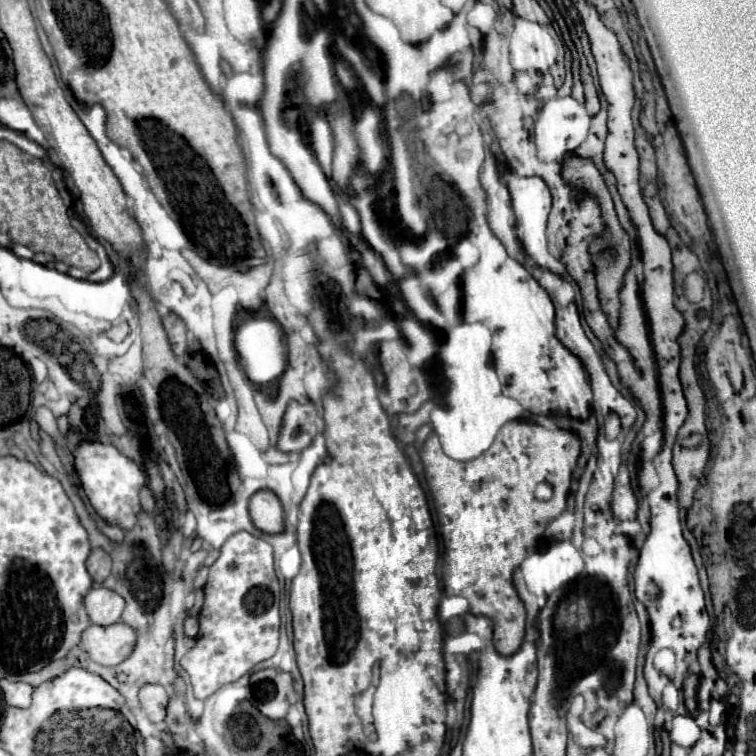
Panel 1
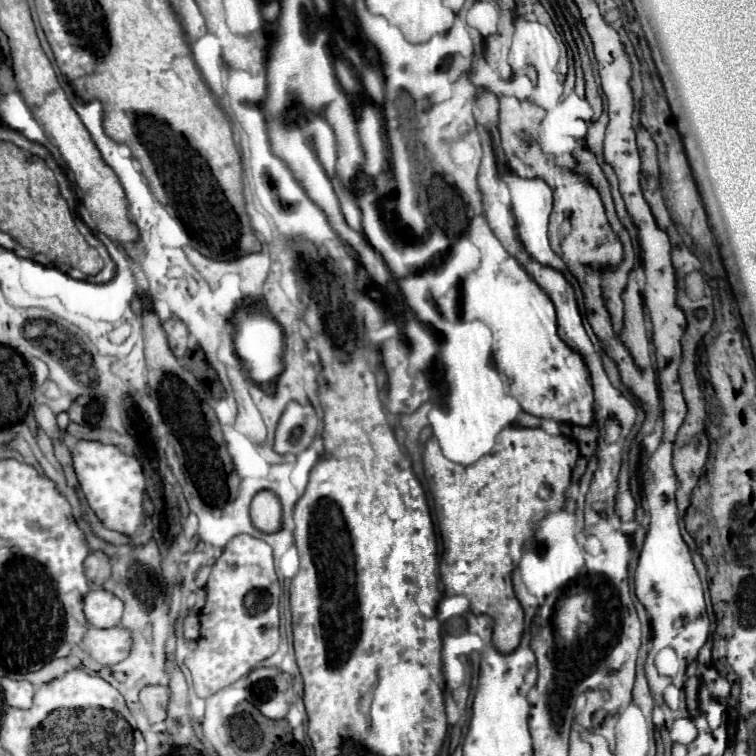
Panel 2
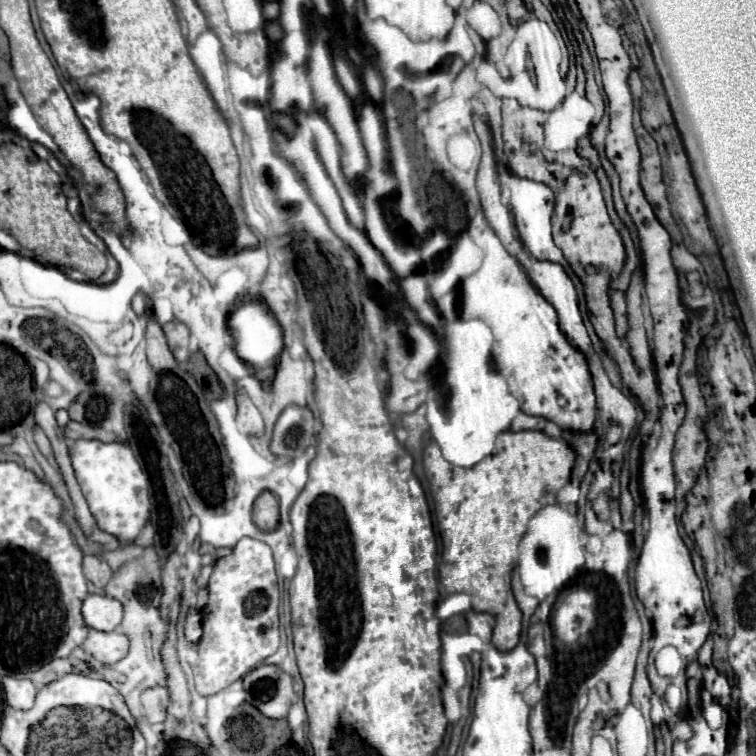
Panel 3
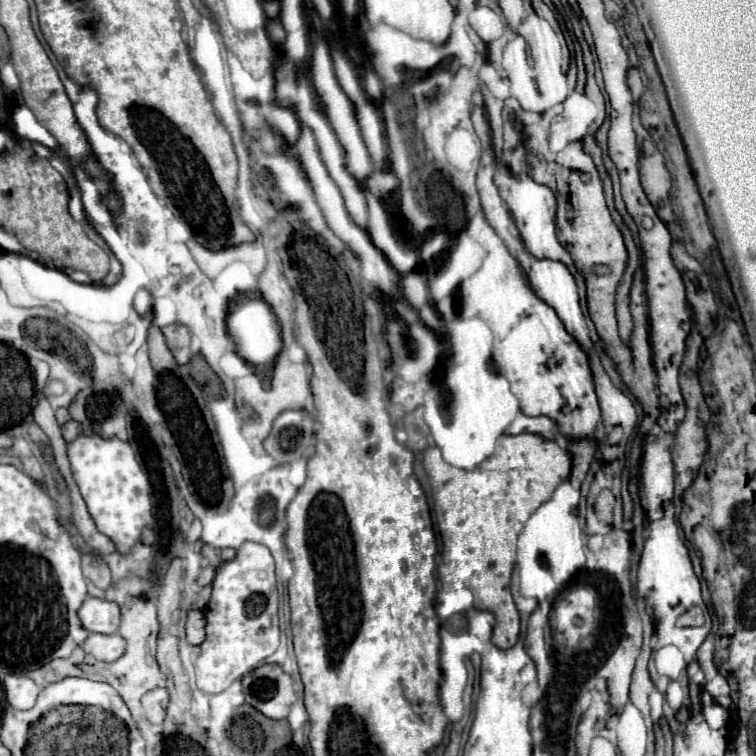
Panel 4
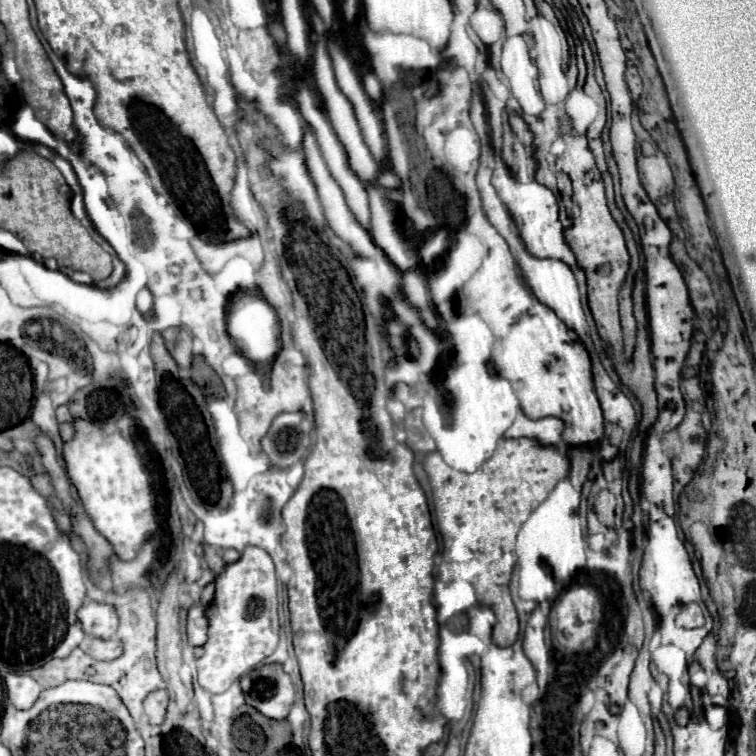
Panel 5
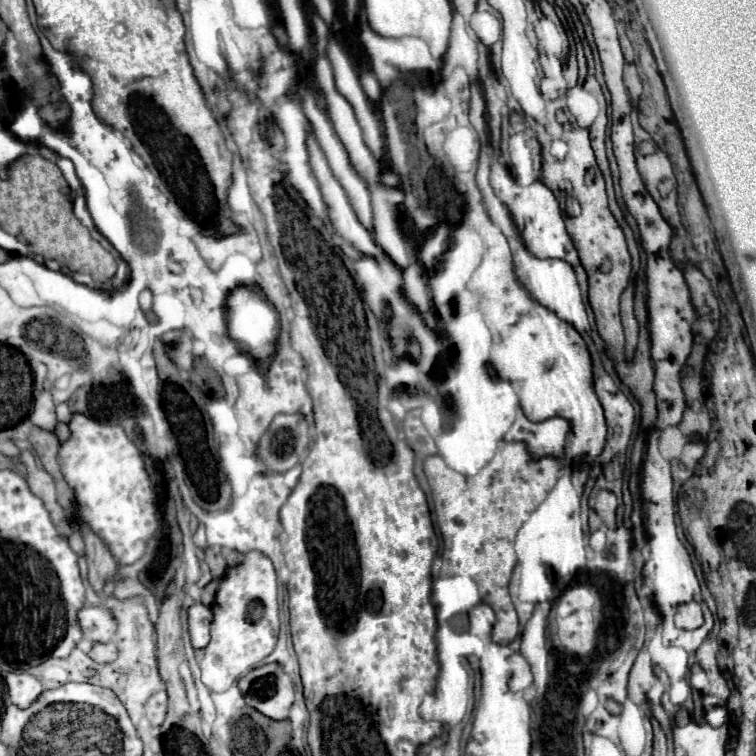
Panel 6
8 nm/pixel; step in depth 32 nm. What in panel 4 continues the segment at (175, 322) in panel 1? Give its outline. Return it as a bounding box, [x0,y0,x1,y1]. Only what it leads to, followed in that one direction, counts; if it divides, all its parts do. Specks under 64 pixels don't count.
[162,326,192,366]

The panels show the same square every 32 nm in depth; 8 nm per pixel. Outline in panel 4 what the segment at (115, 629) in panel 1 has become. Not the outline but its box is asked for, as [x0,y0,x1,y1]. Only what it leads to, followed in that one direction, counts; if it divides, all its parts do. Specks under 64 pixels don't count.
[84,634,126,662]

